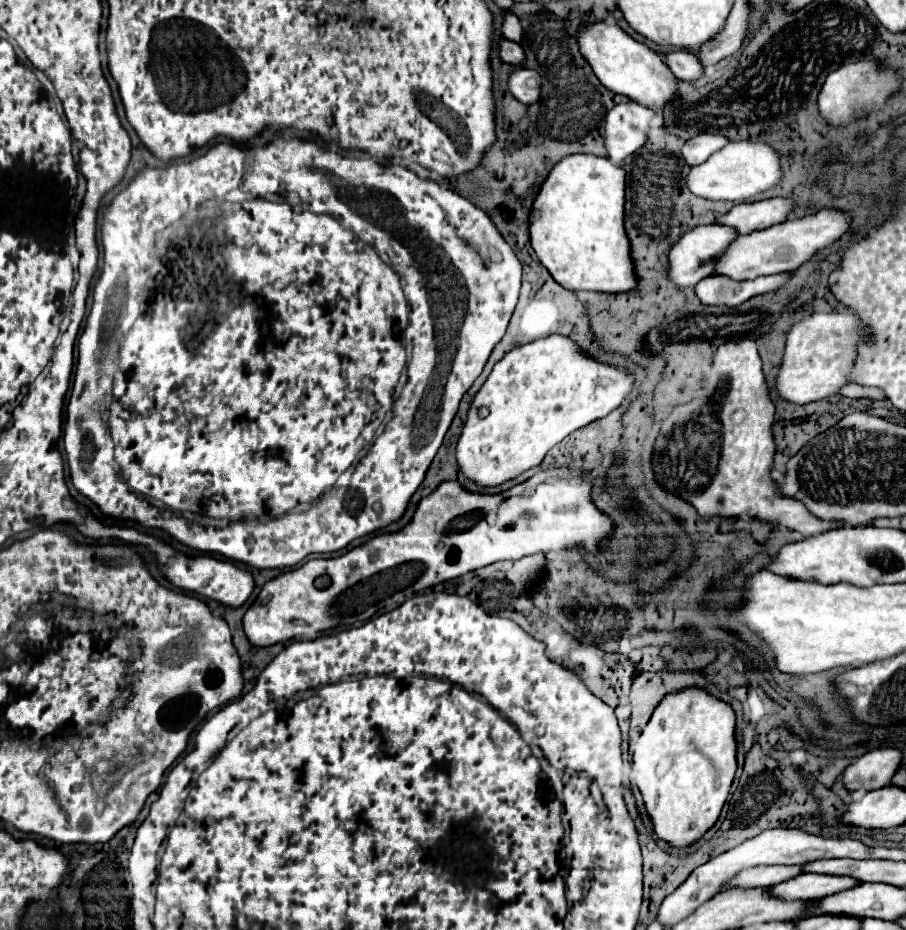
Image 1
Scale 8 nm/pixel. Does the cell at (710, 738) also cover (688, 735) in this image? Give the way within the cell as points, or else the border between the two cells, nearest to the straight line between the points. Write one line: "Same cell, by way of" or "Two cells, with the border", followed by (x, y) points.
Same cell, by way of (699, 734)

